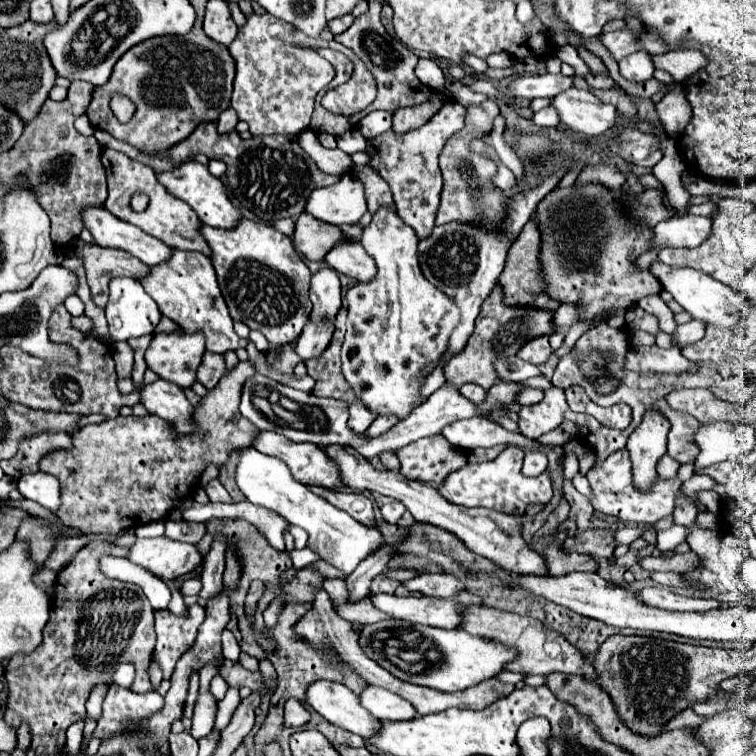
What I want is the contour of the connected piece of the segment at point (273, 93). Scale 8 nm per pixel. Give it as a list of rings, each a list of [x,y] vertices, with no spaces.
[[[269,13],[251,15],[247,25],[239,29],[235,41],[229,45],[229,53],[237,63],[231,107],[239,111],[239,119],[249,125],[253,135],[301,133],[309,127],[315,95],[335,75],[331,63],[317,53],[321,47],[337,49],[347,57],[353,55],[351,49],[337,41],[307,39],[291,23],[275,19]]]

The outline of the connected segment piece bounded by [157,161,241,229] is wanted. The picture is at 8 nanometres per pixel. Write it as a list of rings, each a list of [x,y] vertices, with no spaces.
[[[185,161],[181,163],[179,167],[175,167],[173,171],[167,171],[167,173],[159,173],[157,179],[165,185],[167,193],[173,195],[173,197],[179,197],[183,199],[195,213],[197,217],[205,223],[205,225],[211,225],[211,227],[235,227],[237,221],[241,219],[239,211],[233,207],[233,203],[229,201],[227,193],[225,193],[225,187],[221,183],[221,179],[213,177],[207,169],[207,165],[203,163],[197,163],[197,161]]]

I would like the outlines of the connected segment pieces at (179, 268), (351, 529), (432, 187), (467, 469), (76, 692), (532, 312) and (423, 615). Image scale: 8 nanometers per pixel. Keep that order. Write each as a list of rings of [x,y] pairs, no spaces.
[[[173,247],[173,257],[169,257],[165,263],[157,263],[157,267],[149,267],[149,275],[145,275],[145,279],[139,279],[139,283],[155,299],[161,313],[173,319],[181,329],[185,329],[185,333],[203,331],[209,351],[225,353],[227,349],[239,349],[247,345],[247,339],[241,339],[233,331],[233,319],[219,291],[215,271],[209,257],[205,257],[203,253],[181,251]]]
[[[243,447],[237,449],[237,453],[239,463],[235,469],[235,481],[241,493],[251,503],[283,515],[291,525],[303,527],[309,533],[307,547],[329,565],[349,575],[349,571],[353,571],[361,563],[361,559],[365,559],[365,555],[373,551],[373,547],[381,547],[381,543],[385,543],[379,531],[365,527],[363,523],[357,523],[351,515],[333,507],[323,497],[311,493],[303,483],[297,483],[291,471],[285,467],[285,463],[281,463],[279,459],[259,453],[255,447]]]
[[[443,99],[439,111],[419,129],[407,135],[393,135],[393,131],[383,133],[383,145],[368,145],[365,151],[371,153],[371,167],[389,183],[397,215],[417,233],[419,239],[427,239],[435,227],[435,211],[439,205],[439,193],[443,187],[439,171],[439,155],[445,141],[455,135],[465,123],[465,107],[455,99]]]
[[[509,445],[497,459],[487,463],[467,463],[465,467],[453,471],[445,483],[439,487],[439,493],[449,499],[451,503],[465,505],[465,507],[487,507],[509,515],[525,515],[529,505],[547,505],[553,491],[551,491],[551,479],[547,473],[541,473],[537,477],[525,477],[521,473],[523,465],[523,449]]]
[[[91,541],[77,551],[73,561],[57,573],[55,581],[55,597],[51,603],[51,619],[43,629],[43,643],[31,655],[17,655],[9,661],[5,669],[5,677],[9,681],[9,701],[5,709],[5,723],[17,729],[23,721],[27,721],[31,731],[31,749],[37,755],[59,755],[65,745],[65,731],[73,721],[85,719],[85,701],[95,685],[111,681],[113,671],[121,663],[133,663],[137,673],[143,677],[143,687],[149,687],[149,665],[151,653],[155,647],[155,631],[153,631],[153,607],[149,599],[143,595],[141,587],[133,583],[123,583],[115,579],[107,579],[97,565],[99,555],[127,555],[127,549],[113,547],[105,541]]]
[[[497,283],[491,291],[491,295],[485,299],[481,313],[475,323],[475,331],[469,337],[469,343],[461,353],[451,357],[451,361],[445,367],[445,377],[451,381],[457,389],[463,383],[477,383],[485,389],[489,389],[497,381],[497,371],[495,371],[495,361],[503,357],[515,355],[529,339],[541,337],[541,335],[551,335],[555,331],[553,315],[555,311],[547,309],[537,309],[537,307],[513,307],[505,305],[503,291],[499,289],[501,285]]]
[[[461,591],[449,599],[435,599],[435,597],[397,597],[387,593],[371,593],[371,603],[401,621],[421,623],[431,627],[453,629],[459,627],[461,617],[457,605],[481,605],[481,599],[469,591]]]

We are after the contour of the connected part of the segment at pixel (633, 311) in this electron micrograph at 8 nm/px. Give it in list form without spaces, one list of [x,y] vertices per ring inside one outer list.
[[[631,307],[625,315],[625,321],[627,321],[629,329],[643,329],[651,335],[657,335],[661,331],[659,325],[657,325],[657,319],[651,313],[643,311],[641,307]]]

